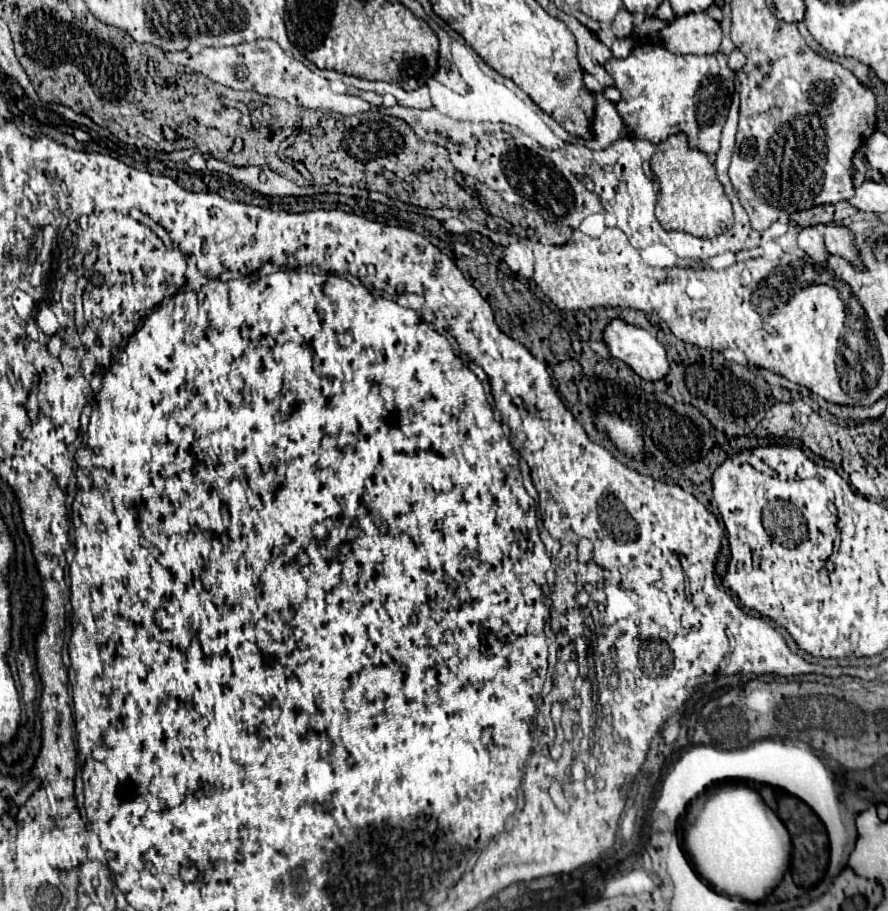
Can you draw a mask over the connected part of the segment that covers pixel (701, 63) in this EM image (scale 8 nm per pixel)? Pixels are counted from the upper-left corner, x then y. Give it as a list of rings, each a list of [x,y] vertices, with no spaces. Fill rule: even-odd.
[[[645,43],[635,47],[625,59],[611,59],[605,63],[605,71],[613,77],[615,87],[621,91],[621,99],[617,103],[617,113],[621,115],[627,131],[635,139],[651,141],[659,145],[671,135],[685,133],[691,149],[699,149],[707,157],[713,157],[719,151],[721,129],[725,125],[731,99],[733,99],[733,79],[735,73],[727,67],[727,55],[675,55],[667,51],[663,45]]]

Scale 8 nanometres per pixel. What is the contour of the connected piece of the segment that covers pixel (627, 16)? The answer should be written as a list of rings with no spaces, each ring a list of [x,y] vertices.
[[[623,7],[613,19],[613,33],[617,37],[629,37],[633,33],[633,15]]]

